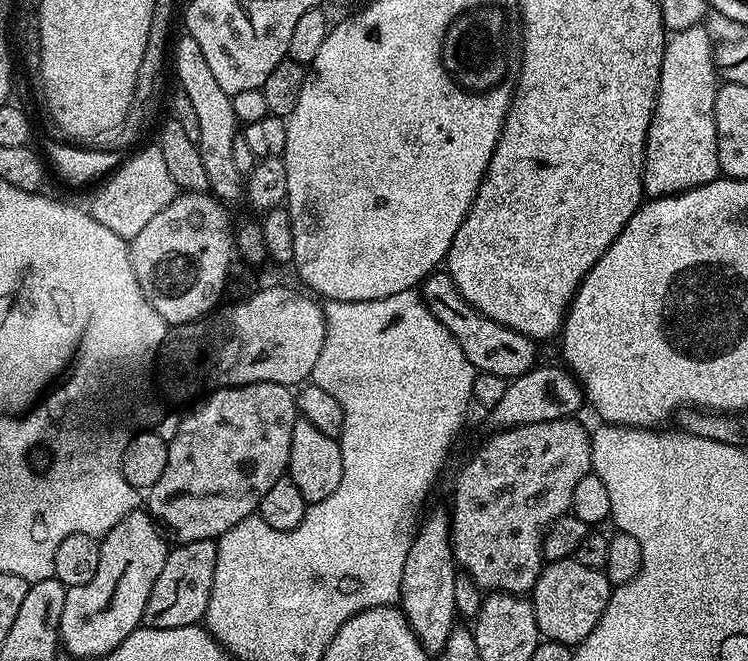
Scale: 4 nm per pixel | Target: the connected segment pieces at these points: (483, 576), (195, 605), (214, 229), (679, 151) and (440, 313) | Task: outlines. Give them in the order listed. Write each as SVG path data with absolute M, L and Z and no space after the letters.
M579 419L551 420L550 422L534 422L523 424L517 428L506 428L493 431L493 436L473 454L472 460L468 460L460 468L456 476L456 485L452 488L452 508L450 507L450 519L452 522L452 550L456 554L456 563L465 573L472 576L477 586L485 593L508 592L512 596L524 596L531 593L532 588L538 582L540 571L546 563L544 558L544 534L551 524L556 523L559 516L565 515L571 509L574 498L574 486L578 481L586 478L586 474L592 471L592 437L589 429L584 429L579 424Z
M190 540L177 543L169 551L166 566L162 566L162 574L158 574L158 582L154 582L154 590L146 602L143 623L147 627L181 628L203 621L214 586L216 543L216 540Z
M181 191L130 241L134 274L146 298L169 326L203 321L217 311L219 300L225 299L226 278L234 262L234 223L224 208L208 192Z
M704 26L674 32L665 39L656 105L644 143L645 197L676 196L679 192L706 186L721 175L718 134L714 126L718 73L712 61L713 51L714 39Z
M437 270L424 281L422 285L422 295L428 309L454 334L454 342L462 346L462 354L470 358L470 362L475 366L477 373L488 376L501 376L501 381L507 382L516 376L521 376L537 367L536 348L537 341L531 340L529 336L523 336L522 333L516 332L513 328L502 326L486 314L474 310L462 294L456 292L454 282L448 277L447 271Z

